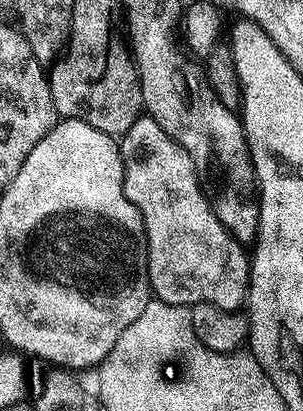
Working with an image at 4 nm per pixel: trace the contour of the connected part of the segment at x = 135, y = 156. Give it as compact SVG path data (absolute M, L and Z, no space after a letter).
M148 115L139 116L120 137L124 195L140 211L146 228L146 258L153 296L169 305L215 305L221 309L241 310L250 292L250 257L243 242L226 230L215 211L211 198L198 175L194 161Z

